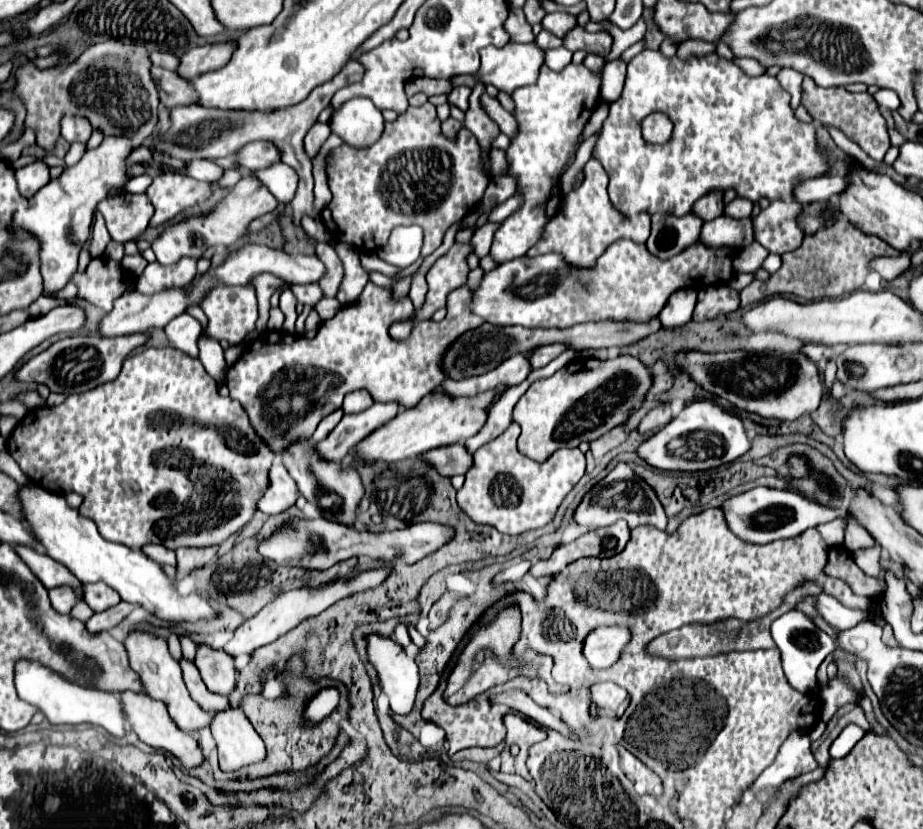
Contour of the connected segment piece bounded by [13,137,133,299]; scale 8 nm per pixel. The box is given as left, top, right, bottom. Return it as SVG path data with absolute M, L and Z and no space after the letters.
M105 137L101 145L89 149L77 165L67 167L57 179L51 179L43 189L39 189L23 213L15 213L13 225L27 229L41 239L41 275L45 281L43 297L53 299L55 293L71 281L71 275L77 271L79 251L89 239L97 205L113 191L123 191L131 179L131 165L127 165L131 153L133 147L127 137Z

